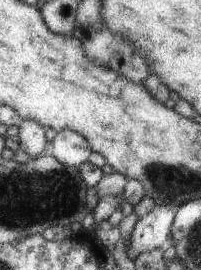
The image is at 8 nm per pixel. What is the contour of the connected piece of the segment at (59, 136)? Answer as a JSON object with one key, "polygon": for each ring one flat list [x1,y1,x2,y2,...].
{"polygon":[[71,130,57,132,49,142,48,154,67,167,79,168,88,161,91,152,87,139]]}

